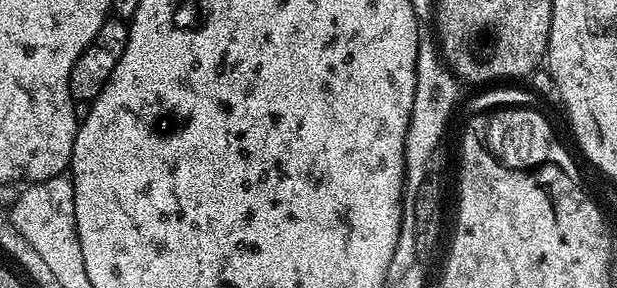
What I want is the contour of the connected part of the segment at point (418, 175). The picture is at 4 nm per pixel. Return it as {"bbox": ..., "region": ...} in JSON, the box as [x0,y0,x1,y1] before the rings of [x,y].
{"bbox":[404,44,459,208],"region":[[[429,44],[422,45],[417,54],[417,83],[415,84],[415,104],[407,128],[405,141],[405,197],[404,205],[413,208],[416,204],[417,190],[425,178],[430,177],[429,165],[433,162],[433,153],[441,146],[445,138],[445,129],[449,126],[449,117],[457,106],[457,86],[459,79],[453,73],[448,62]]]}

